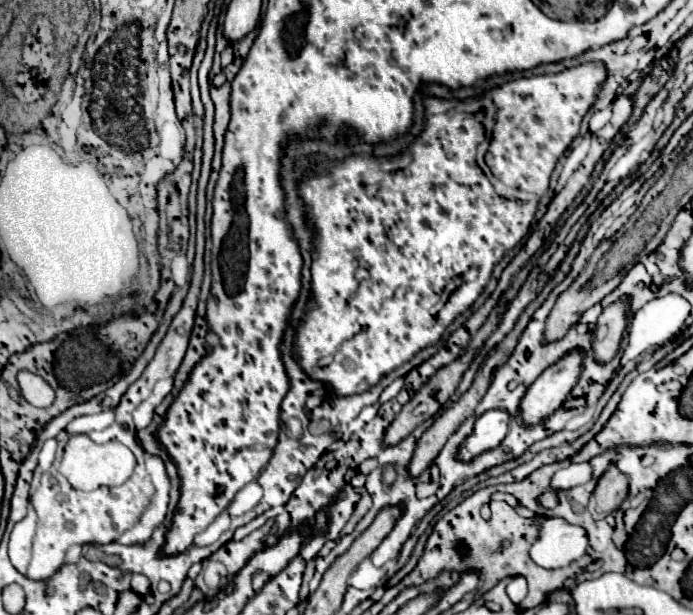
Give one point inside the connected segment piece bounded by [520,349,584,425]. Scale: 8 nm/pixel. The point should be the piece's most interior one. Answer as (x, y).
(546, 394)

